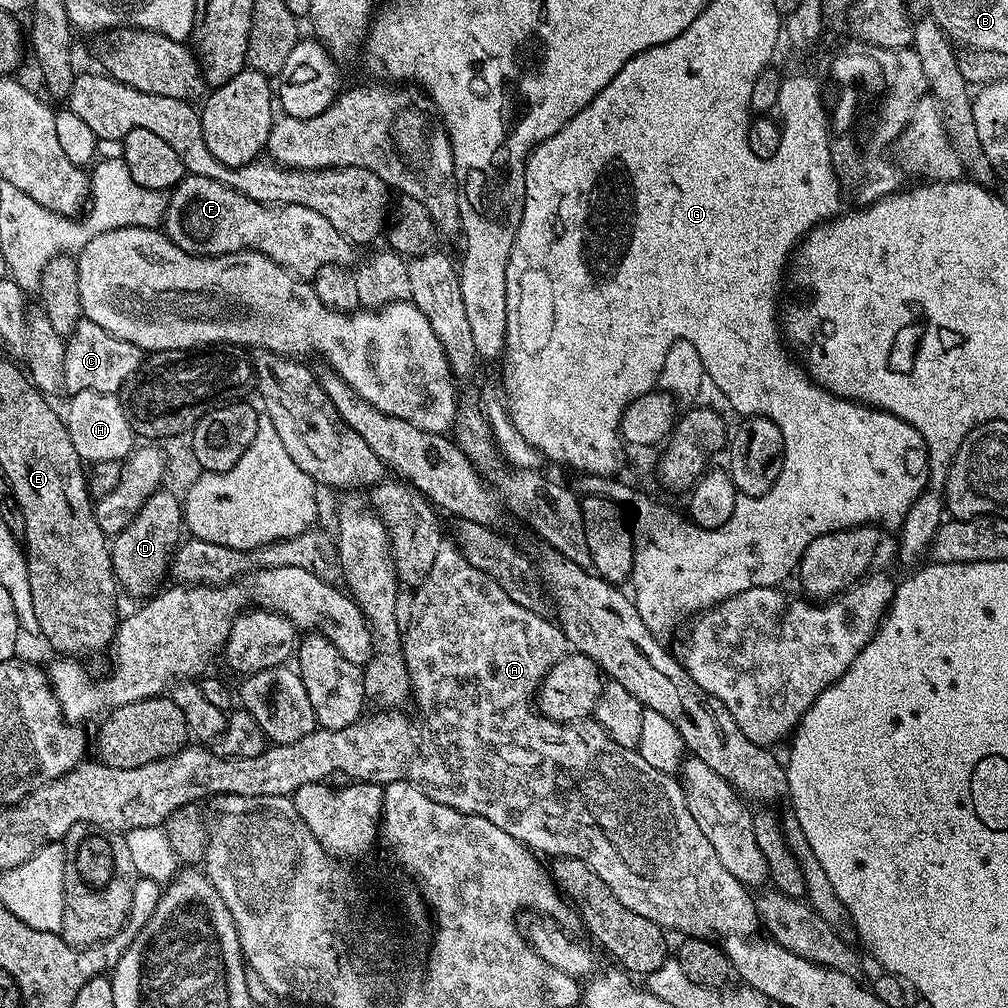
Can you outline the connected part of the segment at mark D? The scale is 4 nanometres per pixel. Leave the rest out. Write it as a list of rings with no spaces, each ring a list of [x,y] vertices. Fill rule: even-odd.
[[[166,488],[157,489],[143,504],[142,510],[135,515],[134,521],[111,541],[109,552],[117,585],[132,596],[151,597],[161,587],[160,582],[164,576],[167,577],[171,557],[175,555],[182,540],[181,532],[183,535],[181,499],[166,491]]]

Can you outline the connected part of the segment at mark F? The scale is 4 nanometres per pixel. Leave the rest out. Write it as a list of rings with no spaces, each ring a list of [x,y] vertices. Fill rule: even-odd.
[[[185,175],[184,179],[171,189],[168,209],[164,215],[162,231],[182,250],[192,256],[225,256],[231,252],[261,252],[266,258],[278,262],[287,272],[301,278],[315,277],[316,271],[327,264],[351,265],[357,249],[318,210],[297,204],[259,204],[236,188],[226,186],[214,178]]]

